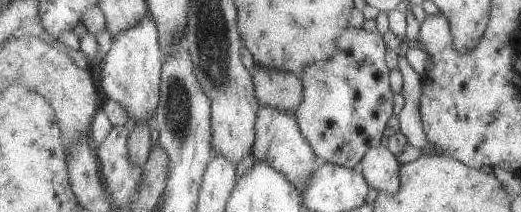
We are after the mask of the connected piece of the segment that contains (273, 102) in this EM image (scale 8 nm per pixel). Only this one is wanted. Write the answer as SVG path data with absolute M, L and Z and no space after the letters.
M255 66L254 83L262 105L292 115L304 99L304 84L300 75Z

